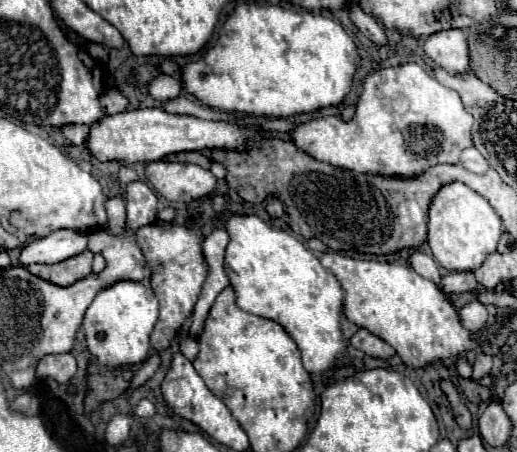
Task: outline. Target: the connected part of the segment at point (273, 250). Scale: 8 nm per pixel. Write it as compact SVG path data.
M230 216L226 220L230 248L226 248L226 272L238 294L244 312L278 322L298 344L304 368L310 374L324 374L346 356L340 318L344 290L336 276L322 268L318 258L294 236L272 230L258 216Z

